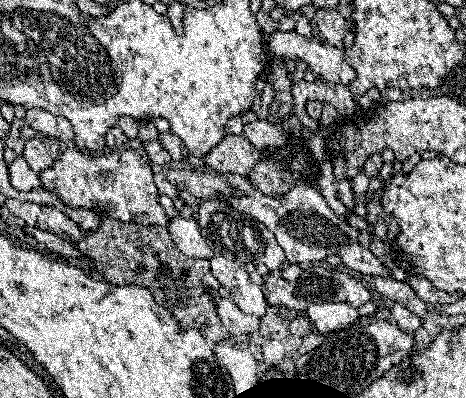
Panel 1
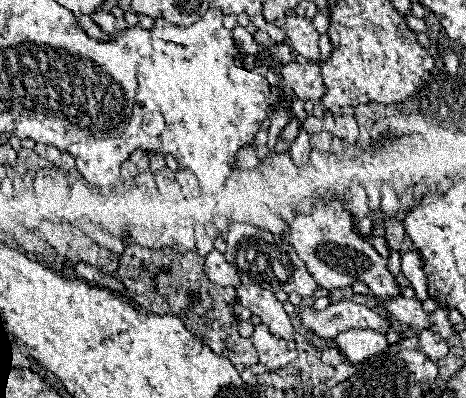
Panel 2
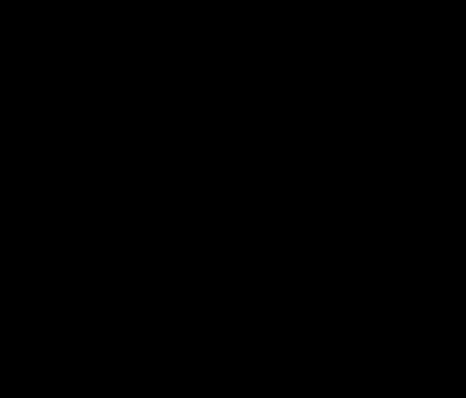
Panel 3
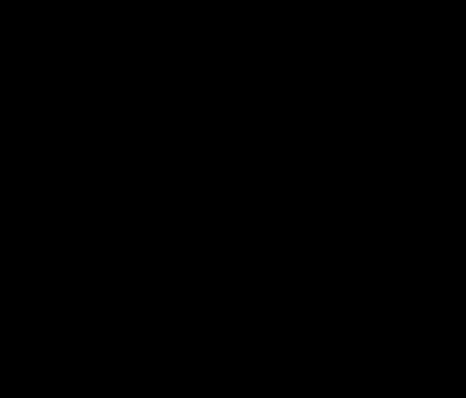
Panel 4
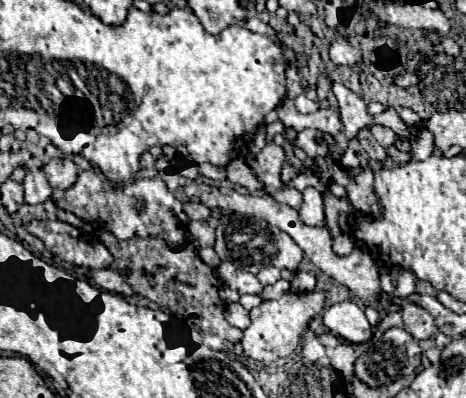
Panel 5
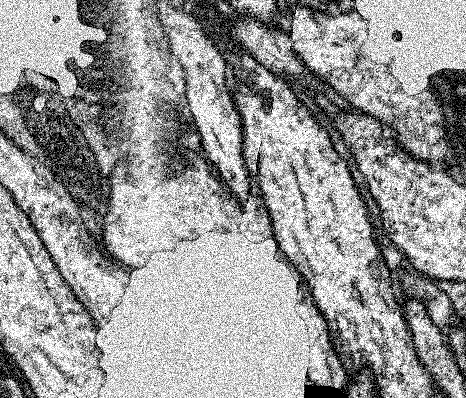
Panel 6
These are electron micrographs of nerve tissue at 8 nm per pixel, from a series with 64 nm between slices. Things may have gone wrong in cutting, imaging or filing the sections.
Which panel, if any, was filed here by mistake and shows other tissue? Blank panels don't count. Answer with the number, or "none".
6

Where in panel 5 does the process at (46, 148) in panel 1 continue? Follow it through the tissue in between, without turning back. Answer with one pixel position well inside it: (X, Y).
(62, 174)

